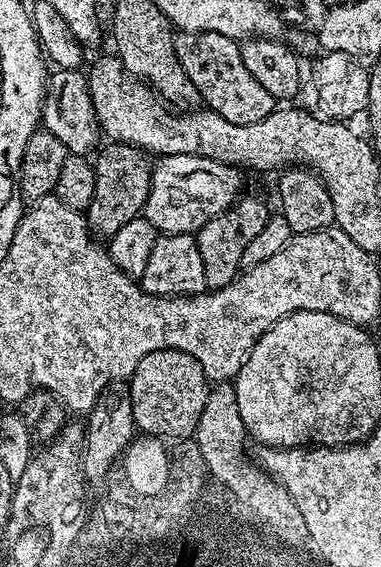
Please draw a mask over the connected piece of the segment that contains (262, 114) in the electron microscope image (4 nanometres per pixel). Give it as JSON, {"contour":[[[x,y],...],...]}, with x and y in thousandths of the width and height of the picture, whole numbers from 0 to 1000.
{"contour":[[[470,55],[459,62],[459,99],[475,108],[475,122],[507,143],[522,159],[522,175],[551,194],[612,220],[648,222],[659,215],[685,215],[706,206],[727,189],[727,178],[682,150],[643,122],[643,108],[633,108],[633,86],[619,71],[556,55]]]}

